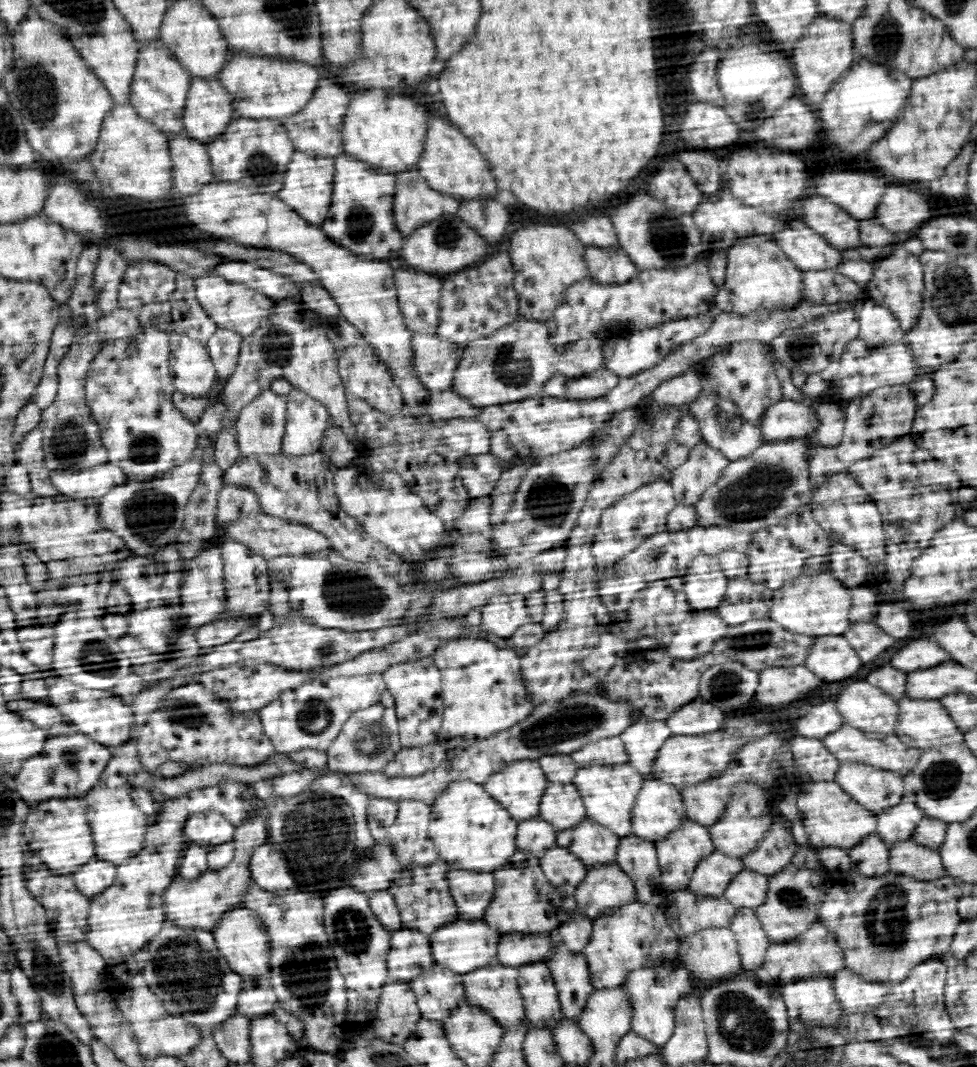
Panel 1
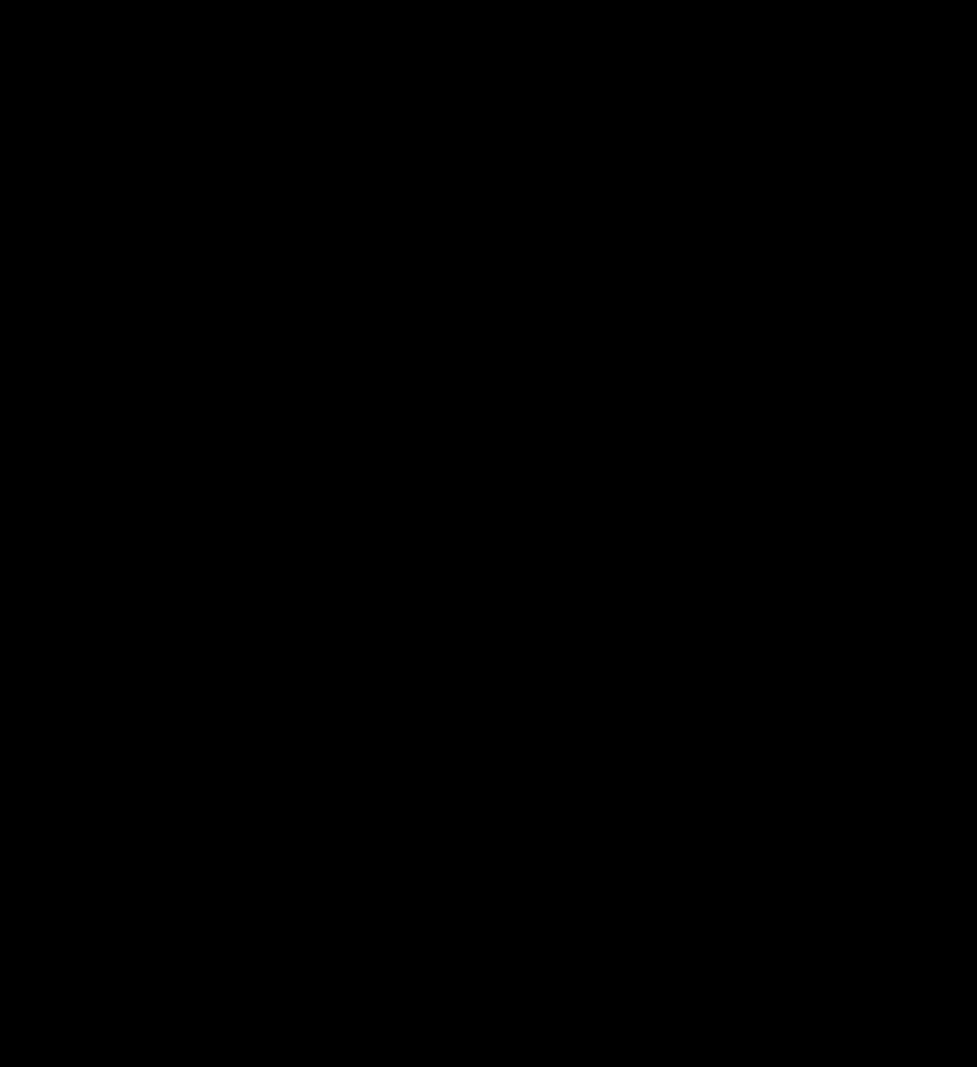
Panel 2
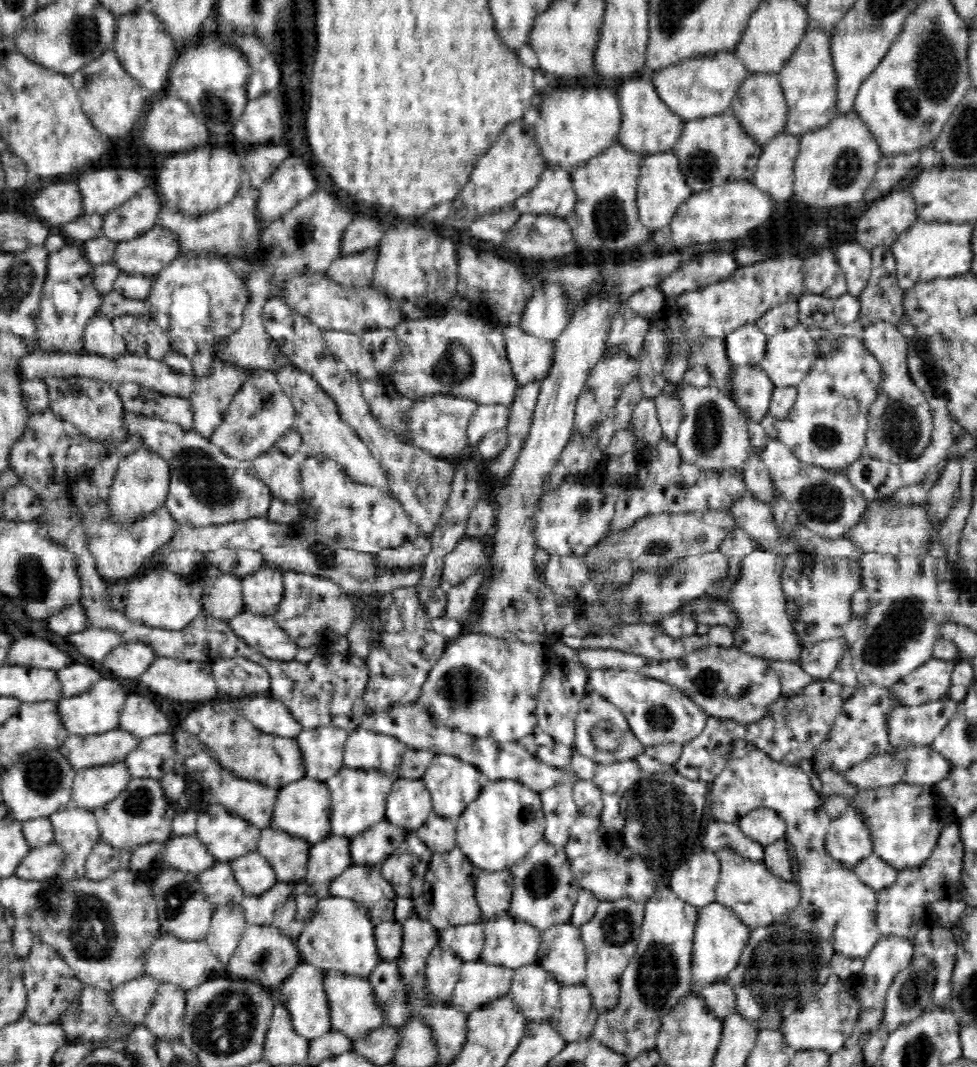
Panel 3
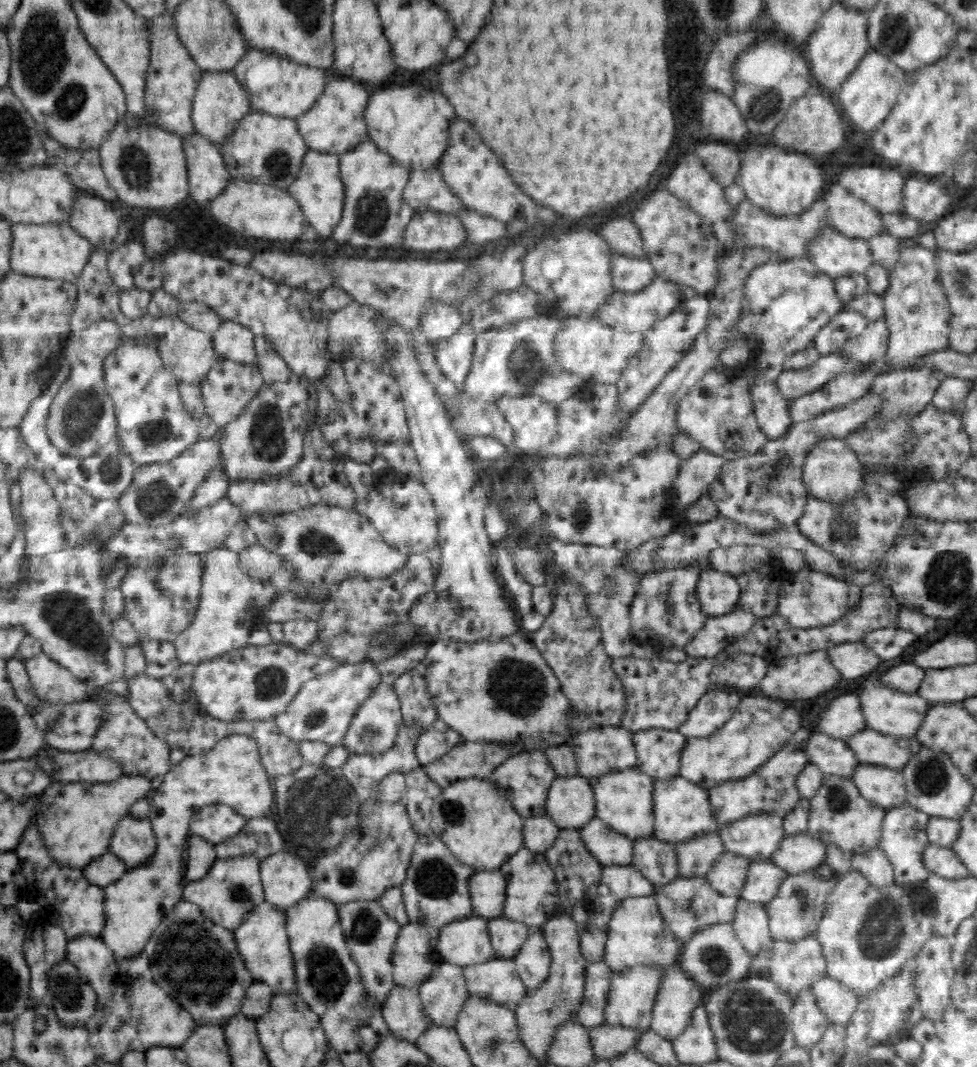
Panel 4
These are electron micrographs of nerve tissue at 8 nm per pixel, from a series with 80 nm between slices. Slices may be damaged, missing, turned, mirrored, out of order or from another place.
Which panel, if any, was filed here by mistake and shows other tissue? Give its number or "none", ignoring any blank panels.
none

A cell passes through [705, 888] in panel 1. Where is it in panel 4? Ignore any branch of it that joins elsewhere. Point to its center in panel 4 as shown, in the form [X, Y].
[728, 874]

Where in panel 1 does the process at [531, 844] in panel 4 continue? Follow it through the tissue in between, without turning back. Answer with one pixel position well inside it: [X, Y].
[535, 836]

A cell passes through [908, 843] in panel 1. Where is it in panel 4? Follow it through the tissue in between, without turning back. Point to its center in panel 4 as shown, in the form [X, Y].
[942, 861]

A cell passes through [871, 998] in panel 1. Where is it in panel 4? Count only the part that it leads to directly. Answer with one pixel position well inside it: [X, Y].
[837, 1002]

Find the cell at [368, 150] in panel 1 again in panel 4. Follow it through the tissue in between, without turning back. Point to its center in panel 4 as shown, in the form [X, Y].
[403, 122]

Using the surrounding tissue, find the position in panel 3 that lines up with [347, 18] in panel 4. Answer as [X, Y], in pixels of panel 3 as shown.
[629, 18]

